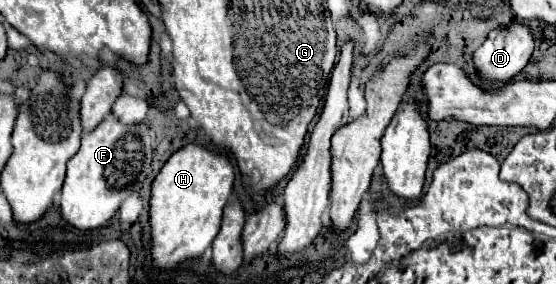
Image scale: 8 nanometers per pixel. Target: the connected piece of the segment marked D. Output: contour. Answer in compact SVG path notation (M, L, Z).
M512 21L506 27L498 27L498 29L490 31L484 45L478 47L474 53L474 65L482 79L506 83L508 79L512 79L516 73L520 73L526 67L526 63L532 57L532 51L534 51L534 37L532 37L530 27Z

